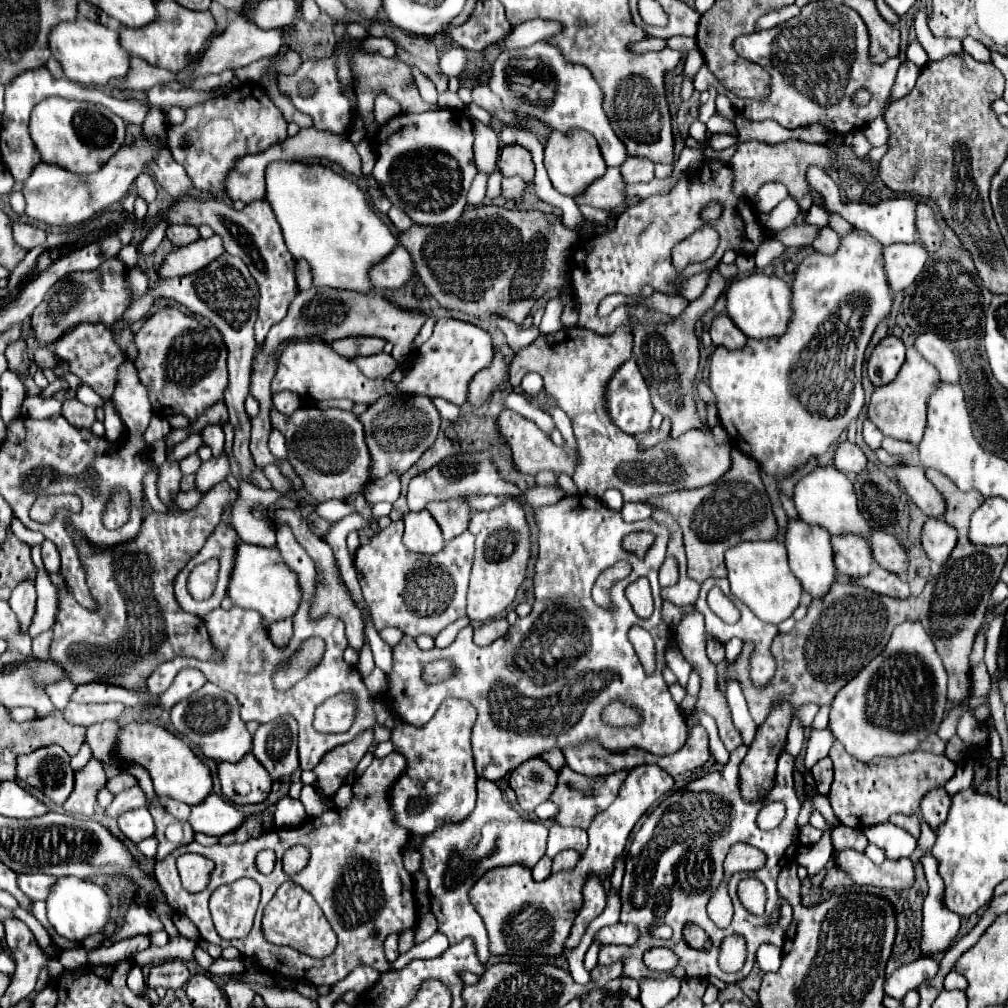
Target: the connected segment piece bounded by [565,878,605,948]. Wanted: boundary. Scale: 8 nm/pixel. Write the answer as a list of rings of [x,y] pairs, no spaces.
[[[589,878],[587,886],[583,886],[583,910],[579,910],[571,934],[565,942],[565,948],[575,948],[587,928],[587,924],[597,918],[605,908],[605,888],[599,878]]]

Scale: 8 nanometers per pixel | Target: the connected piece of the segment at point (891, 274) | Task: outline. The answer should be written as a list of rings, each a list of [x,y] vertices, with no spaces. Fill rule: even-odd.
[[[921,242],[913,244],[891,244],[883,250],[885,272],[891,290],[905,290],[915,282],[927,262],[927,250]]]

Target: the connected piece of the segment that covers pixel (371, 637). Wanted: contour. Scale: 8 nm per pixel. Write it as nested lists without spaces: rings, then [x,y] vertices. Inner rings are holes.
[[[361,612],[361,616],[363,616],[363,622],[365,622],[365,636],[367,636],[369,646],[371,646],[371,650],[373,650],[375,666],[381,668],[381,670],[385,672],[385,676],[389,676],[389,674],[391,674],[391,666],[393,666],[391,646],[385,644],[385,642],[379,638],[379,634],[377,634],[377,630],[375,630],[375,626],[373,626],[371,616],[369,616],[367,612]]]

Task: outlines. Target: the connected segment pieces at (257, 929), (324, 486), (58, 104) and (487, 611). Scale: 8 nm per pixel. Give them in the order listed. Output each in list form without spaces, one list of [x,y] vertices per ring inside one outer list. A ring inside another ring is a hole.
[[[391,752],[385,758],[375,758],[369,768],[357,778],[357,782],[365,784],[369,782],[369,790],[365,786],[353,786],[353,798],[351,802],[341,810],[327,810],[321,816],[305,822],[299,828],[289,830],[275,830],[265,832],[259,838],[253,838],[245,844],[231,844],[231,846],[201,846],[197,842],[191,842],[187,846],[181,846],[179,850],[173,850],[165,860],[155,862],[155,878],[159,882],[159,888],[165,894],[167,904],[177,910],[179,914],[185,914],[201,932],[201,938],[217,944],[221,948],[235,946],[243,958],[255,958],[261,960],[263,972],[269,974],[283,974],[299,980],[309,980],[313,986],[333,986],[335,982],[347,978],[355,966],[371,966],[379,972],[389,970],[389,962],[383,954],[383,942],[393,932],[413,930],[417,926],[417,906],[415,906],[415,890],[413,877],[403,868],[403,842],[409,842],[409,832],[393,822],[391,814],[391,786],[397,782],[399,774],[407,768],[407,760],[399,752]],[[303,844],[311,850],[309,864],[303,872],[295,876],[287,876],[281,870],[281,856],[287,848]],[[259,850],[273,850],[277,856],[273,874],[261,874],[255,866],[255,856]],[[183,852],[199,852],[205,858],[211,858],[215,862],[215,870],[211,876],[211,884],[201,894],[189,894],[179,880],[175,860]],[[239,878],[253,878],[261,888],[259,910],[255,916],[255,924],[247,938],[243,940],[223,940],[209,914],[209,896],[211,892],[221,884],[231,884]],[[295,880],[299,886],[303,886],[311,896],[315,896],[315,902],[319,902],[319,908],[323,910],[325,918],[329,920],[333,932],[337,934],[337,948],[329,958],[317,960],[307,954],[299,954],[297,950],[291,950],[289,946],[275,946],[269,944],[261,934],[261,914],[263,908],[273,898],[275,890],[285,882]]]
[[[301,408],[293,416],[285,416],[273,410],[271,426],[287,438],[289,462],[317,502],[349,498],[367,486],[371,476],[371,454],[365,442],[363,424],[355,414],[339,408]]]
[[[47,98],[39,102],[31,114],[31,138],[41,152],[43,162],[63,166],[75,174],[93,174],[125,146],[125,122],[117,114],[105,116],[95,104],[69,102],[63,98]]]
[[[507,498],[503,504],[487,512],[473,512],[469,532],[477,538],[477,550],[467,596],[467,616],[471,622],[483,624],[497,618],[513,604],[515,594],[527,574],[527,564],[531,558],[531,532],[525,512],[515,498]]]

